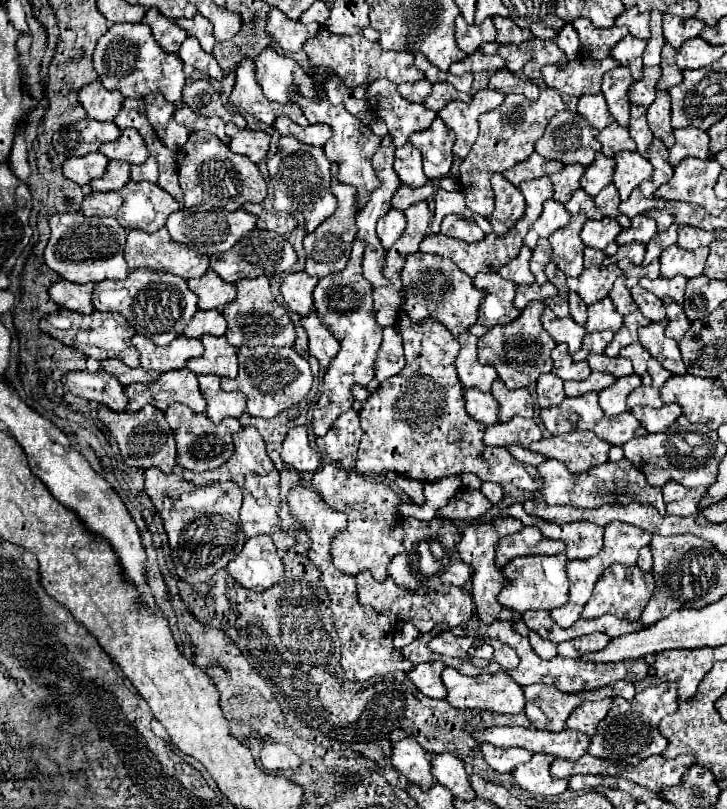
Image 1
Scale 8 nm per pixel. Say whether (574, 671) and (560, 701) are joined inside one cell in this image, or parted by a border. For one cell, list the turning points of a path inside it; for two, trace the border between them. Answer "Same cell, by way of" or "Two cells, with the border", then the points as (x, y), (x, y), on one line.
Two cells, with the border (524, 687), (544, 683), (555, 686), (562, 692), (580, 693), (612, 684)

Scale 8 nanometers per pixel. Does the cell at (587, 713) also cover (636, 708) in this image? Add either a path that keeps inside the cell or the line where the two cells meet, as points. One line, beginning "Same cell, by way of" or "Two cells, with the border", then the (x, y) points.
Two cells, with the border (590, 737), (593, 737), (593, 735), (596, 733), (600, 720), (603, 720), (608, 715), (608, 710), (610, 710), (611, 708), (613, 699)

